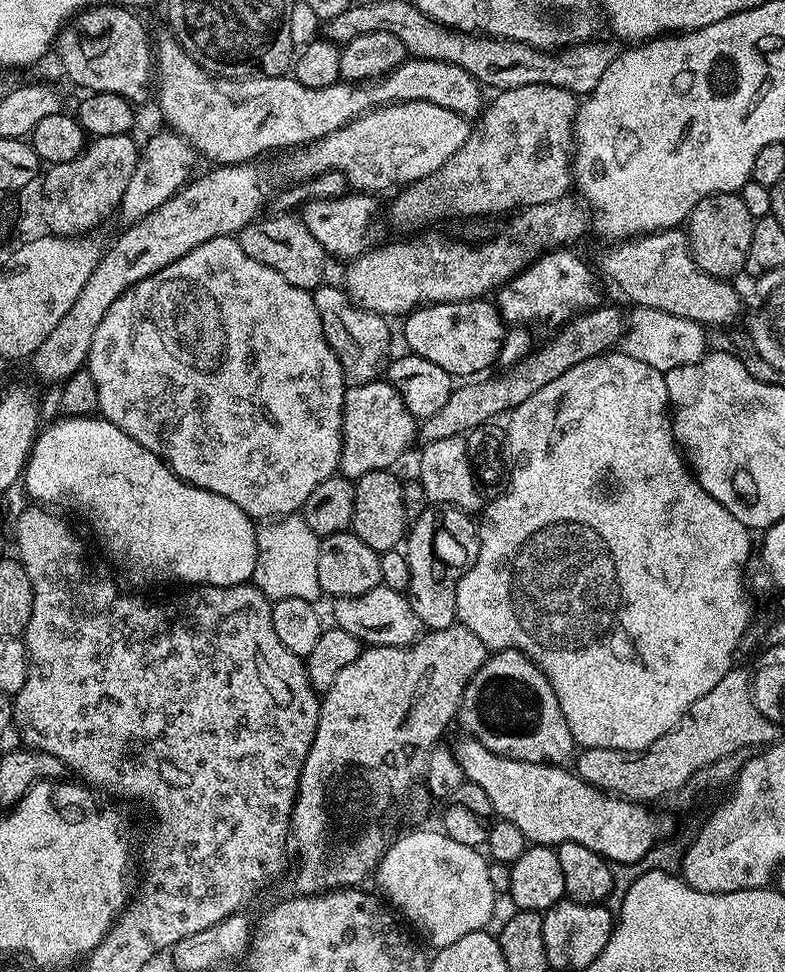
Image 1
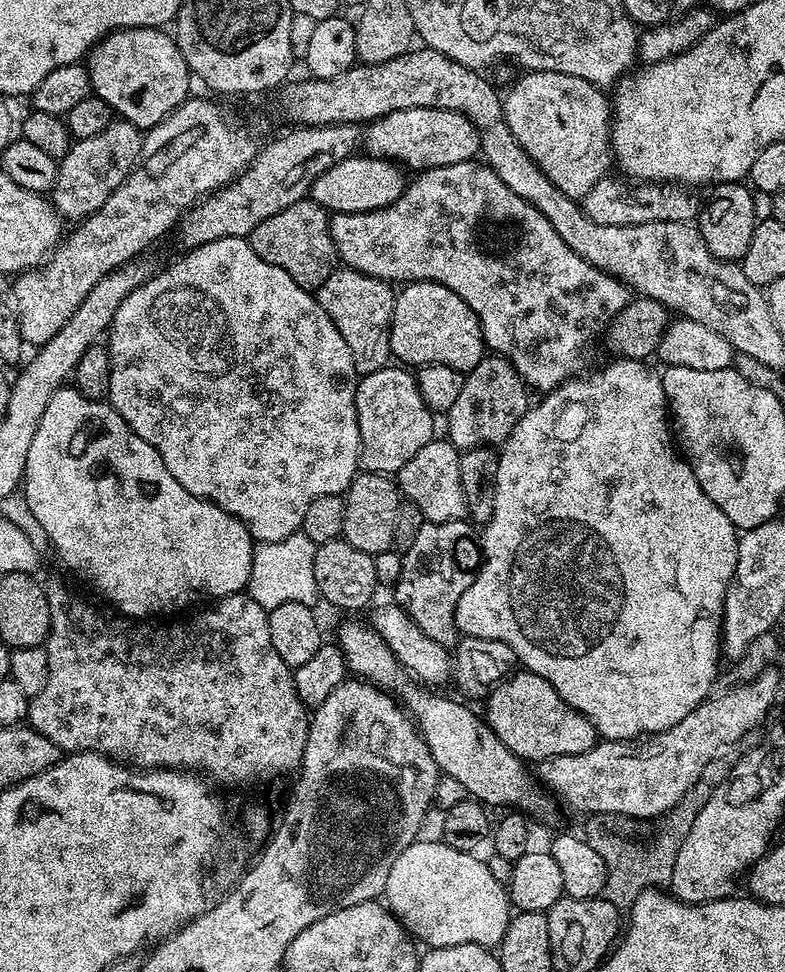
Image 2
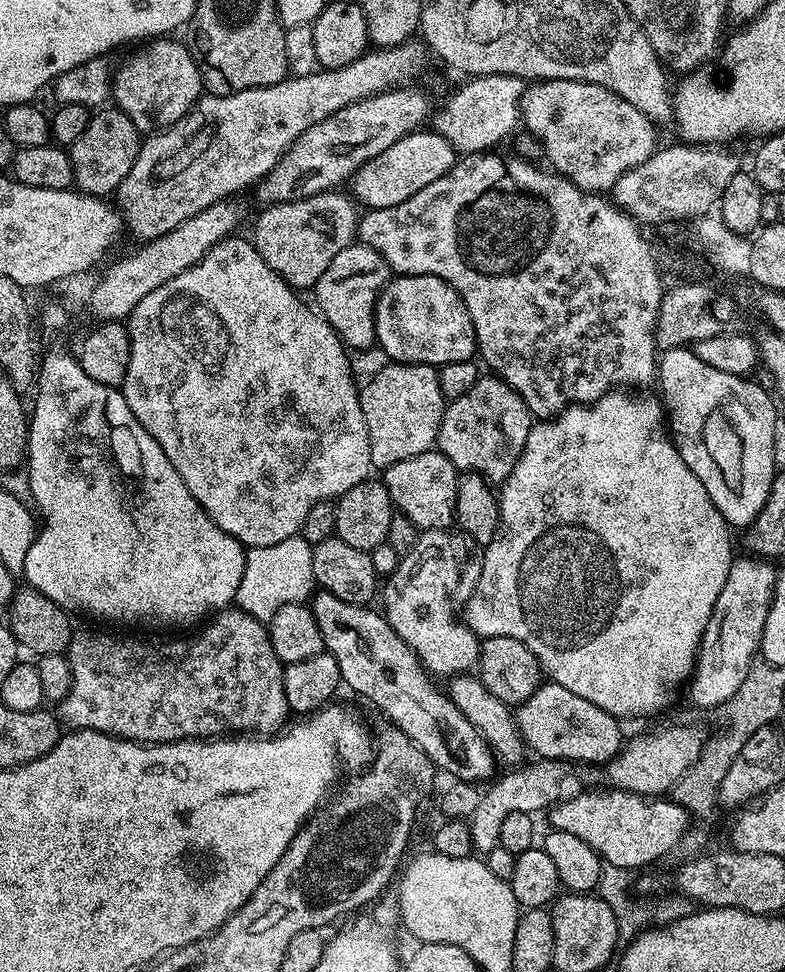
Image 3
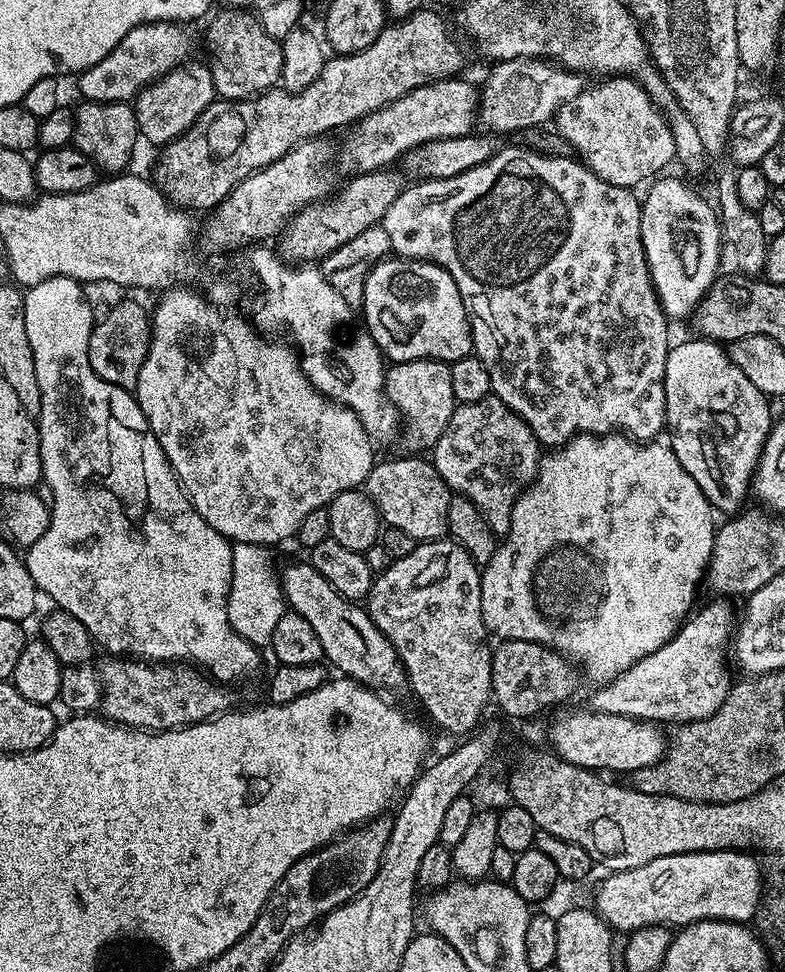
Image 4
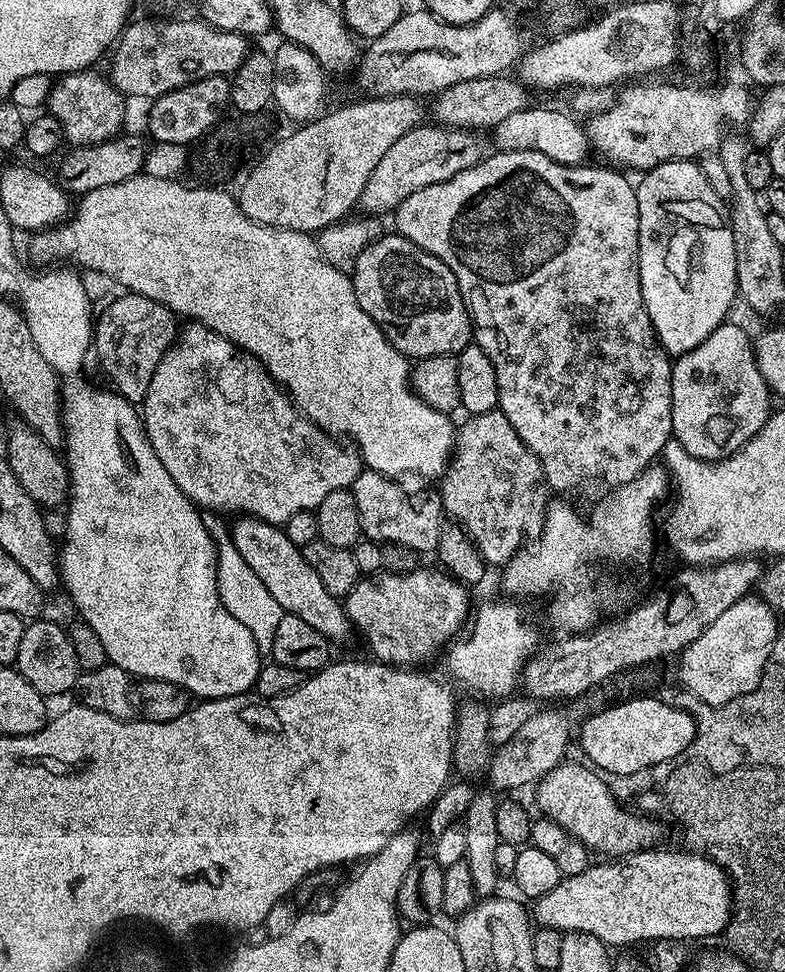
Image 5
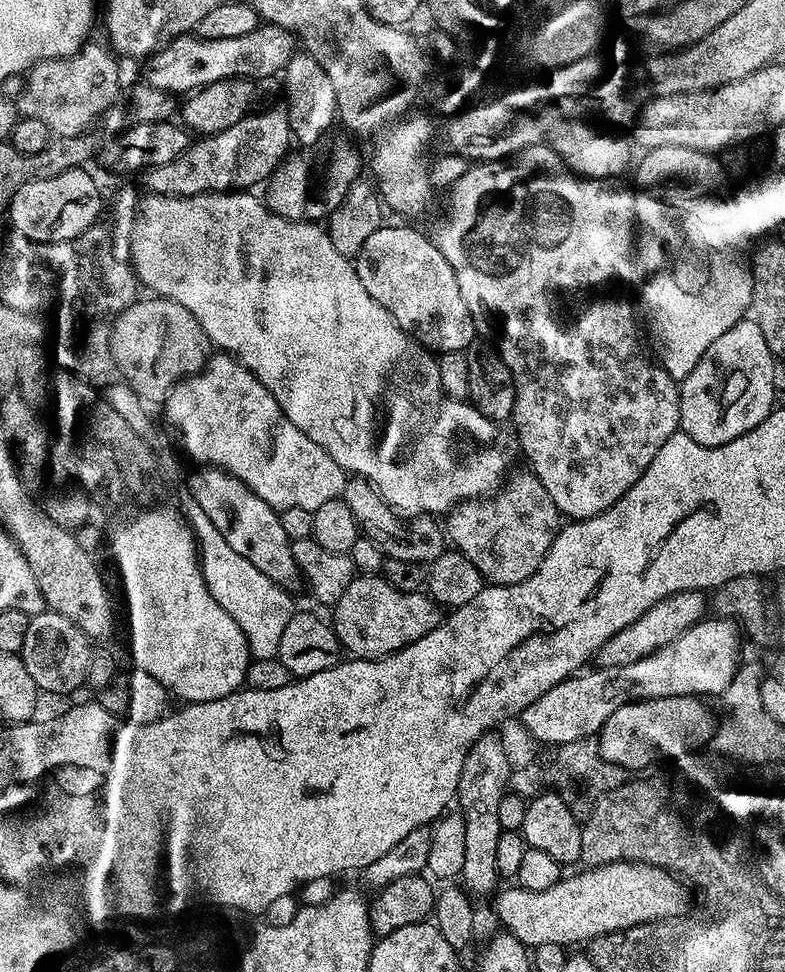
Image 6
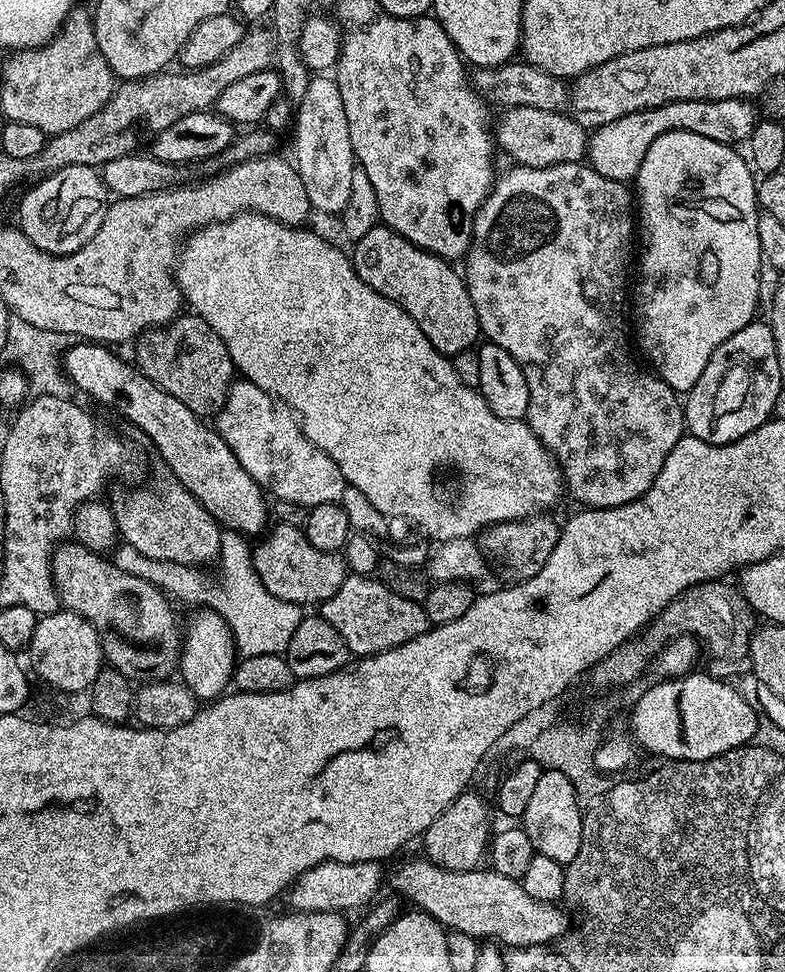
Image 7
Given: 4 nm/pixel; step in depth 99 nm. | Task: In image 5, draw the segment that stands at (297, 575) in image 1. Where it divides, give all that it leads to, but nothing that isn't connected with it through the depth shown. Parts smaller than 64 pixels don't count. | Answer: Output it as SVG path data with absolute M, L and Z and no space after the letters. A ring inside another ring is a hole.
M208 510L203 513L203 518L206 530L216 544L216 581L222 606L226 606L226 610L230 614L234 614L234 618L238 618L238 622L242 622L242 626L246 626L246 630L250 630L250 635L254 638L256 645L260 647L261 653L271 653L274 634L278 631L278 622L282 622L282 618L285 616L284 611L280 609L278 602L274 602L270 590L266 590L266 586L262 586L262 578L258 578L258 574L254 574L254 570L250 570L250 566L246 566L242 554L238 554L238 546L234 546L225 517Z

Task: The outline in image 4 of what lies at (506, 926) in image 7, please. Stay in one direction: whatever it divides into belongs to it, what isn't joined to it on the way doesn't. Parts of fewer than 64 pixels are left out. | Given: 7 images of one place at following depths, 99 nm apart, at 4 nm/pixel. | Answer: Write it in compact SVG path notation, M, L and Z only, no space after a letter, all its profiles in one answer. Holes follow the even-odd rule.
M744 850L722 852L687 852L670 854L666 858L654 858L646 866L634 866L634 870L622 870L605 875L596 892L594 911L617 933L630 934L636 928L666 924L683 926L703 920L732 920L736 924L751 921L764 895L766 881L760 877L760 864Z

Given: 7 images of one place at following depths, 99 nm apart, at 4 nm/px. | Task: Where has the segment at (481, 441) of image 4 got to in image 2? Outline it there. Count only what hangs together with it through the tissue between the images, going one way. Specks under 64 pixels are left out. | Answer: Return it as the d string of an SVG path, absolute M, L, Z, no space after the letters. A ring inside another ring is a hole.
M485 354L464 376L462 391L446 413L447 439L461 450L500 446L510 438L514 426L528 413L530 389L505 356Z

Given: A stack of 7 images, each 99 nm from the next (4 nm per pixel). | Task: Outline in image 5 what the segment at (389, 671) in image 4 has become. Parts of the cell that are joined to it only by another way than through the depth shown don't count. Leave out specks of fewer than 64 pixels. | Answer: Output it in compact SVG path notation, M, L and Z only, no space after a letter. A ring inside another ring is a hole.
M241 515L231 521L230 531L234 546L238 546L238 554L258 578L262 578L262 586L270 590L274 602L285 614L302 618L302 622L314 626L318 634L322 634L328 641L344 640L348 635L353 635L352 623L344 612L344 605L326 586L322 586L322 578L318 578L314 566L306 562L302 549L294 546L290 538L286 538L283 527L267 524L257 516Z

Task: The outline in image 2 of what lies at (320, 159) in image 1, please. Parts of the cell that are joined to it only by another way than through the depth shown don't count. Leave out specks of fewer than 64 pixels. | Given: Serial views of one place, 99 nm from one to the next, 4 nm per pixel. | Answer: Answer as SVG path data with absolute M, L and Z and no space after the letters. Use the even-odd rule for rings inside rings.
M437 108L398 110L371 121L362 136L362 148L367 155L383 157L401 165L423 170L450 166L473 159L480 152L480 133L460 112Z

